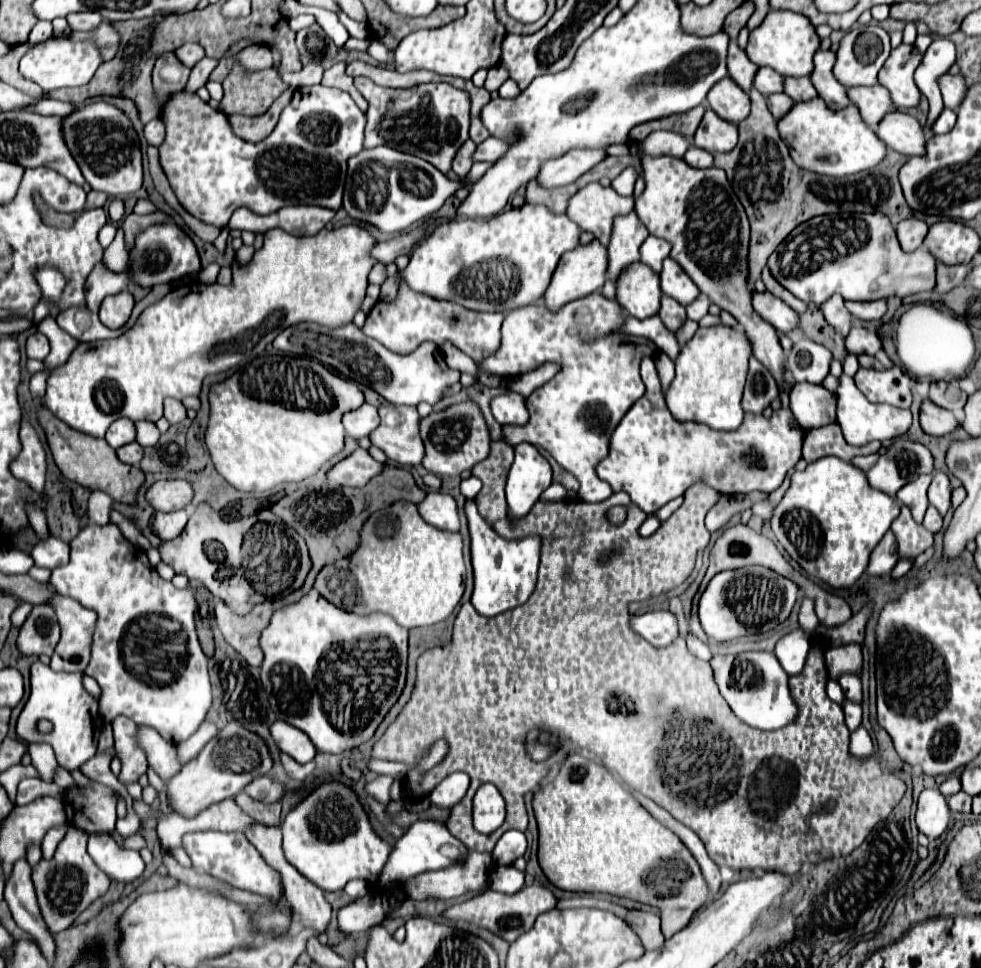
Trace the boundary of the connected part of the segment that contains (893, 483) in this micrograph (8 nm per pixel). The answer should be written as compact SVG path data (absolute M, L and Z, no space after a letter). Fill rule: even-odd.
M895 439L885 455L879 457L873 469L867 471L871 487L885 491L895 497L895 493L917 475L933 471L933 457L921 443L911 443L909 439Z

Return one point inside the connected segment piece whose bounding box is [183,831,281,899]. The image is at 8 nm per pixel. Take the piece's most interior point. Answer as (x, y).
(230, 857)

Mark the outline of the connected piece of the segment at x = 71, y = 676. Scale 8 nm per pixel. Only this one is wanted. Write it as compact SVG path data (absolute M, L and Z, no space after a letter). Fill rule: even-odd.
M41 661L31 665L31 693L15 727L19 739L27 743L49 743L57 755L59 765L67 771L73 771L97 751L97 721L97 703L93 703L93 697L85 691L81 673L57 673ZM39 719L53 721L53 731L39 733L35 729Z

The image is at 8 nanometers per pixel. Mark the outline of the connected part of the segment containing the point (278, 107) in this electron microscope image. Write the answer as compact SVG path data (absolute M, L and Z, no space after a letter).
M279 99L279 101L275 101L275 103L269 107L267 113L257 115L257 117L253 117L253 119L251 119L251 117L239 115L243 127L233 125L233 131L235 131L241 139L247 139L247 141L259 141L259 139L265 139L267 133L273 131L273 125L277 123L279 113L283 111L283 107L285 107L289 101L291 101L291 99Z

